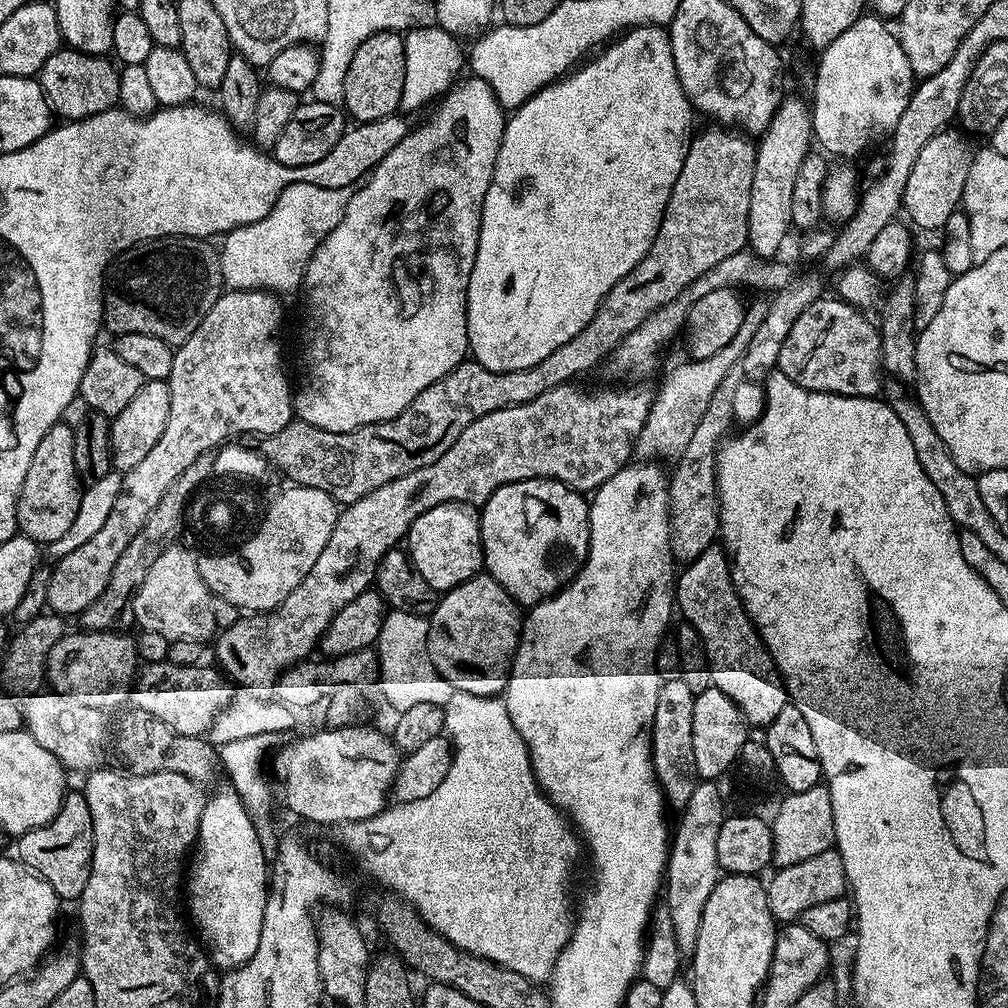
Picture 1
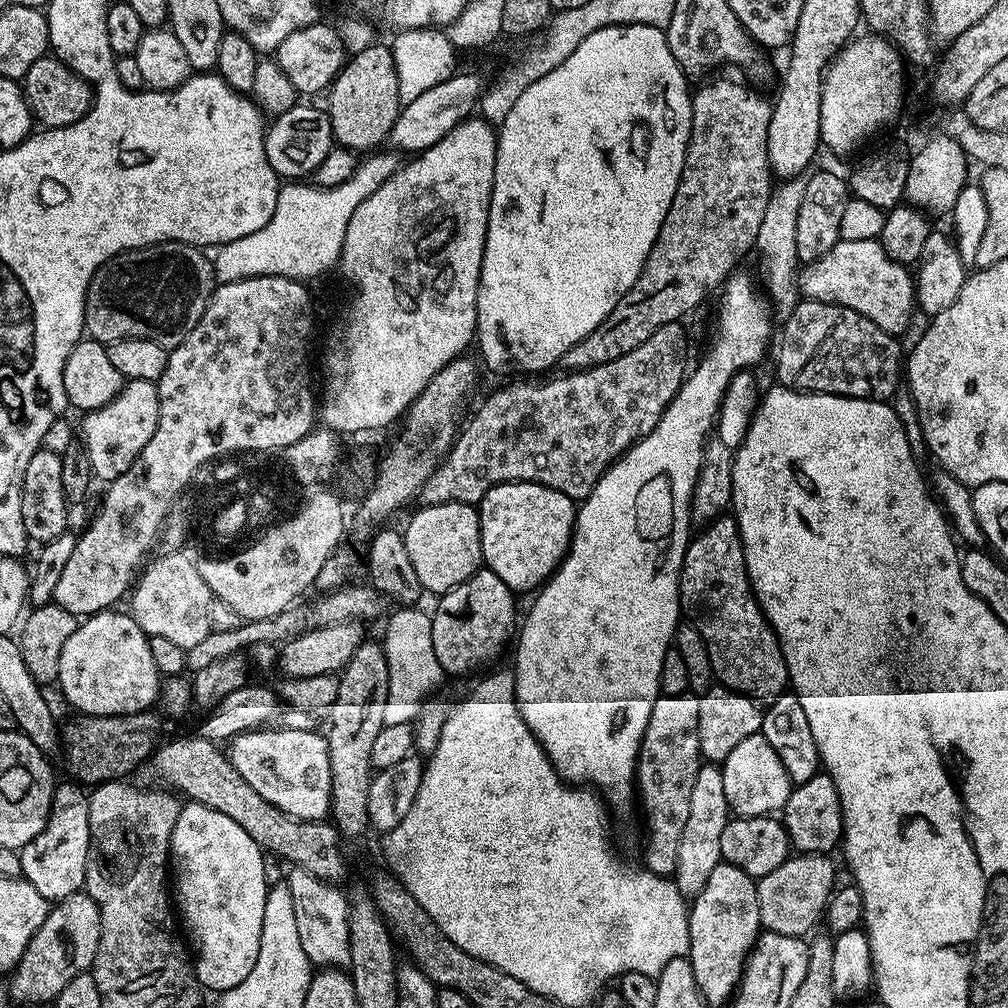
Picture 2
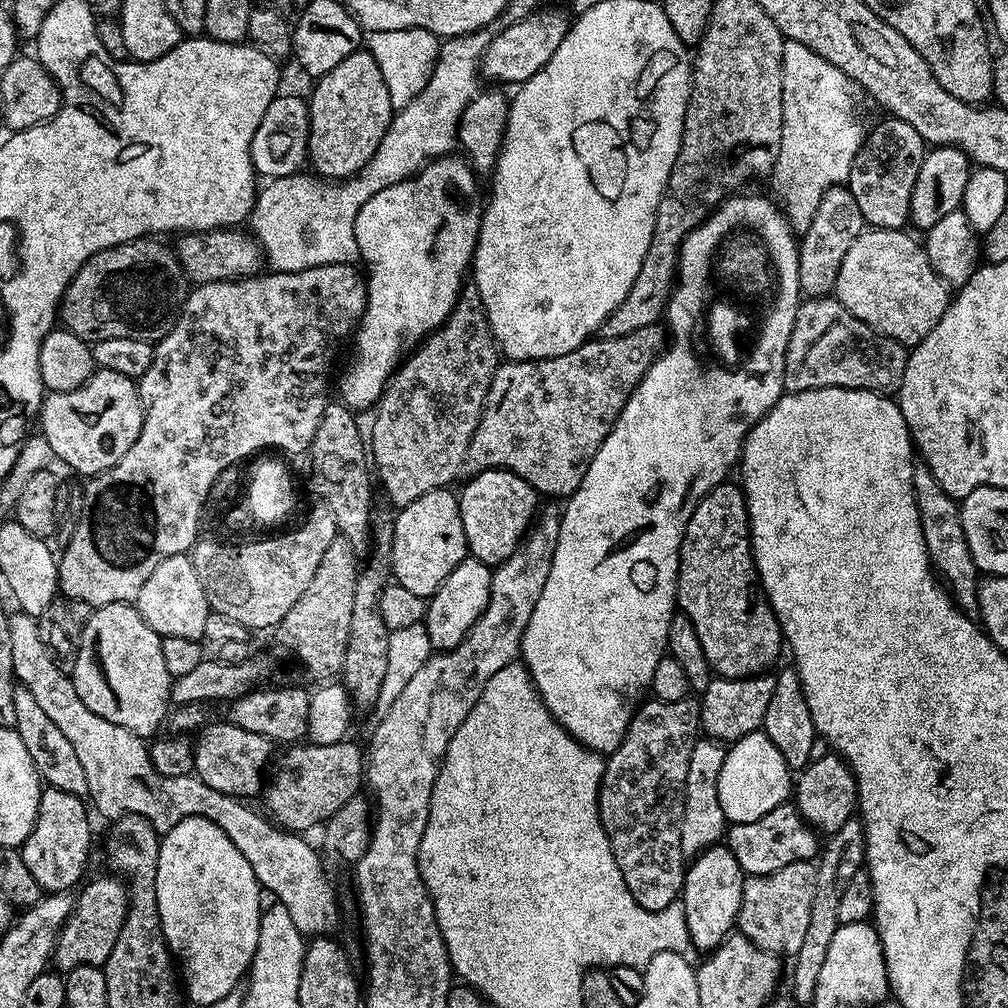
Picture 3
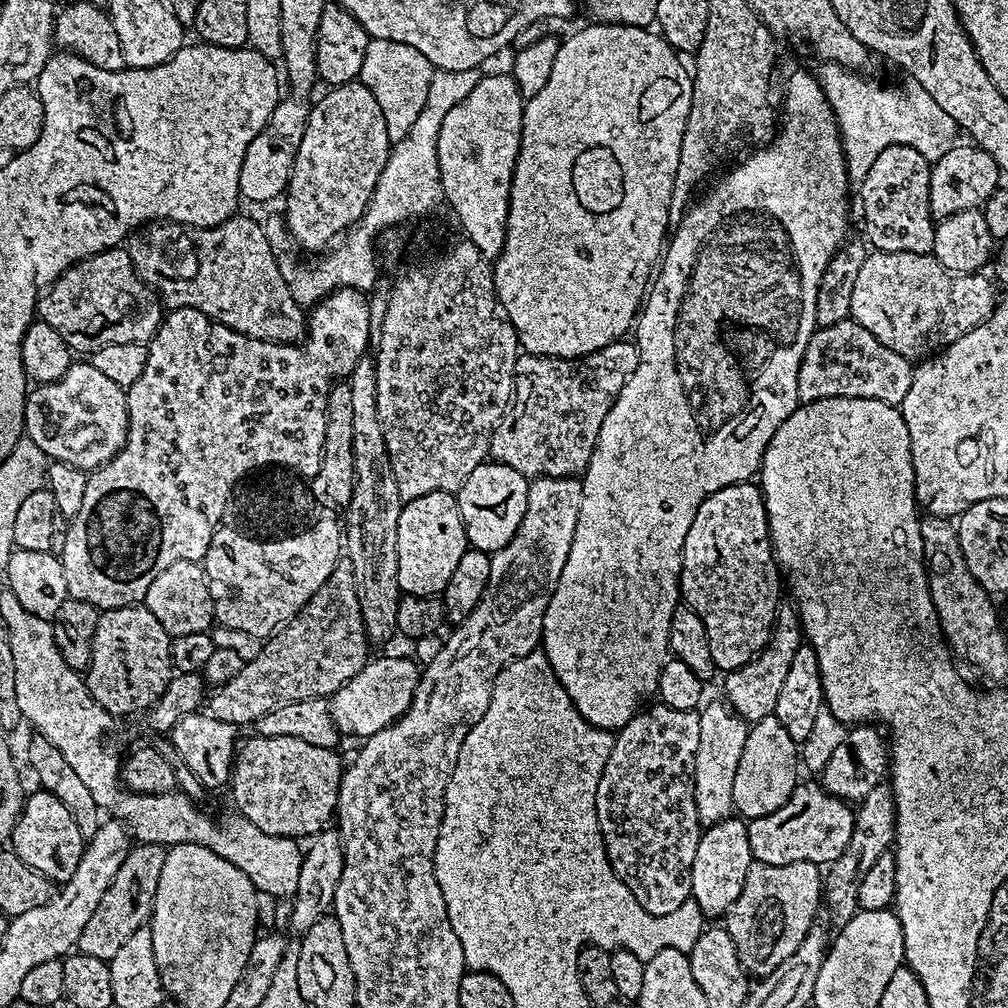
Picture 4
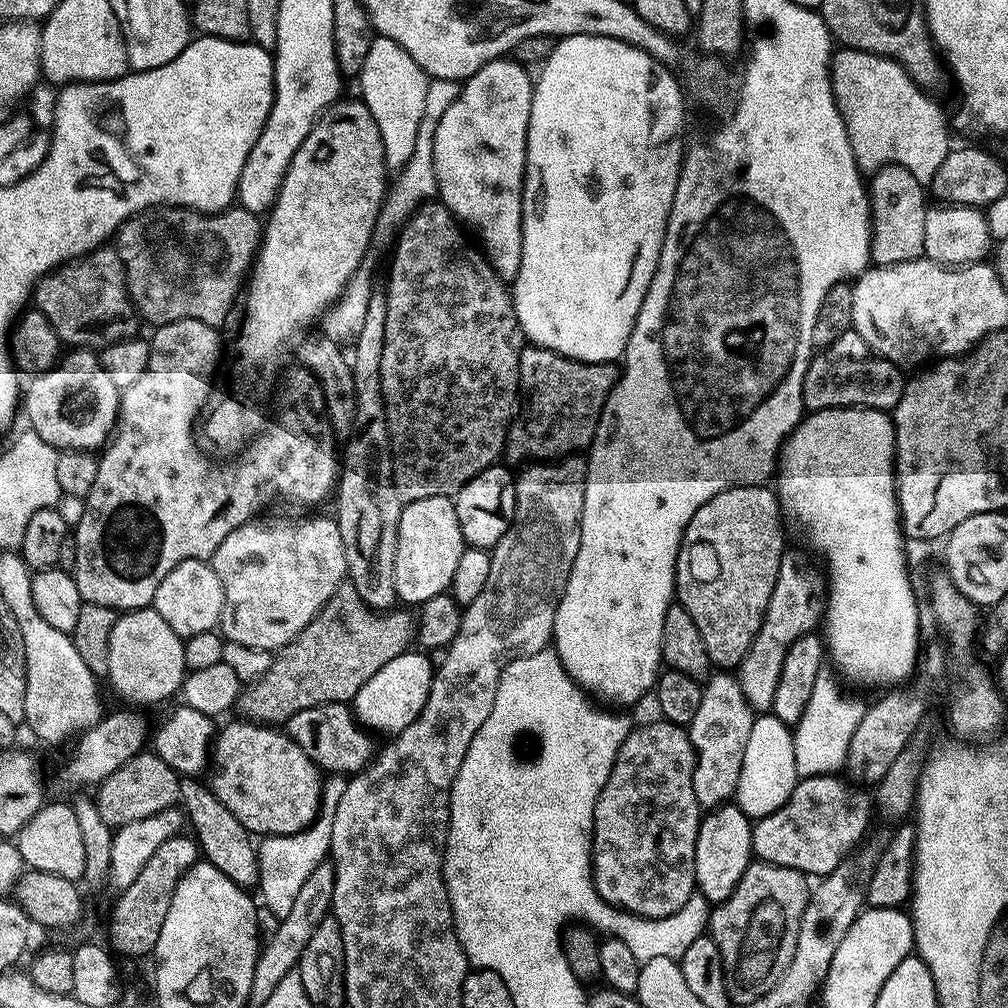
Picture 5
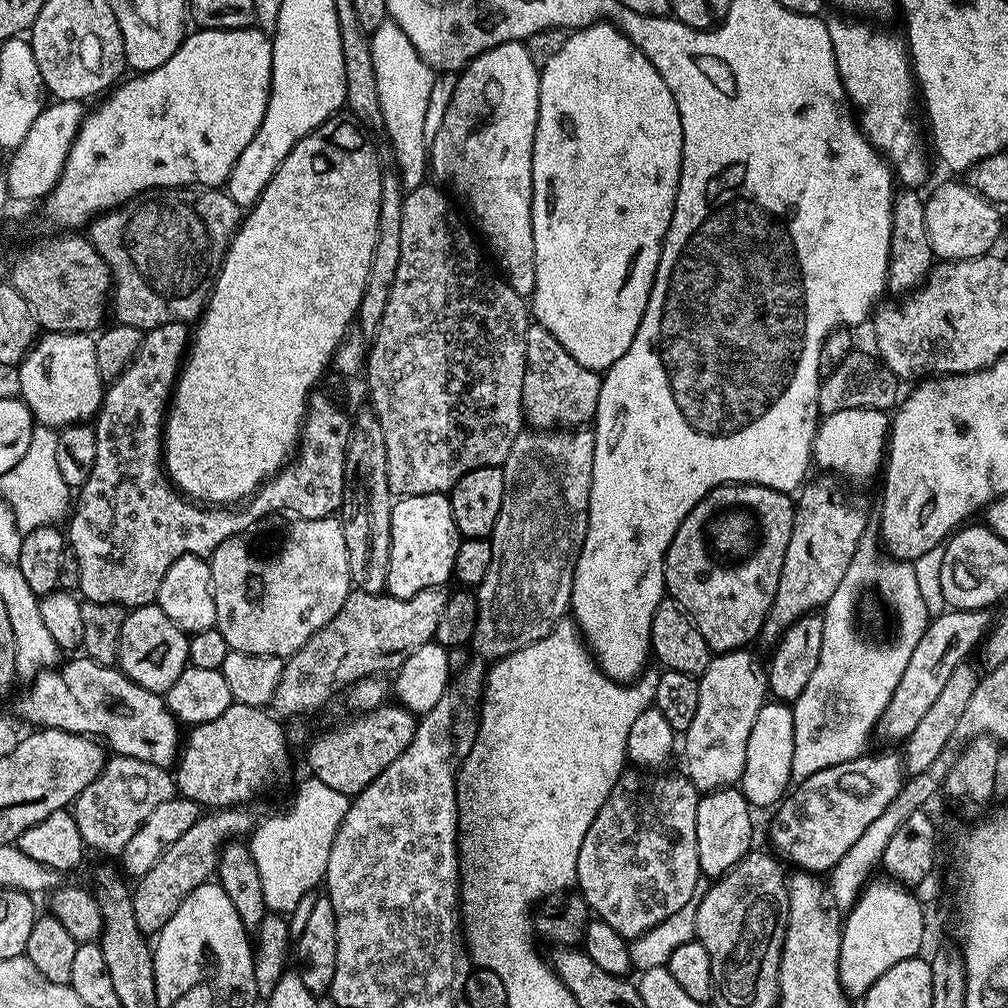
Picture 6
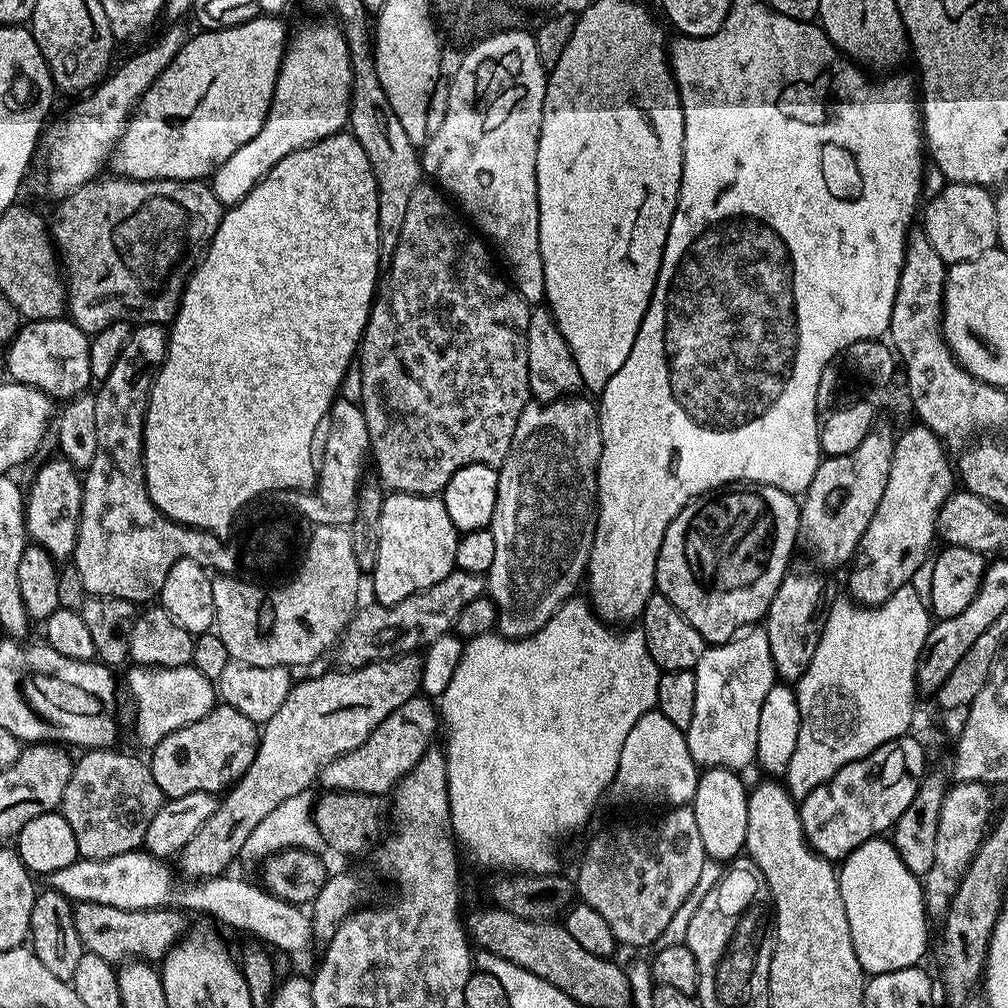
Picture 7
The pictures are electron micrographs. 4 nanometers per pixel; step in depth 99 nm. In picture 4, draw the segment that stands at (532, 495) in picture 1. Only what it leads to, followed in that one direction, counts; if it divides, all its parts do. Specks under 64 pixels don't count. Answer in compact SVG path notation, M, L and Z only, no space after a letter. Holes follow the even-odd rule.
M496 462L491 466L493 468L475 468L454 495L469 545L475 551L495 554L511 546L518 530L524 525L530 484L523 476L517 475L510 465Z

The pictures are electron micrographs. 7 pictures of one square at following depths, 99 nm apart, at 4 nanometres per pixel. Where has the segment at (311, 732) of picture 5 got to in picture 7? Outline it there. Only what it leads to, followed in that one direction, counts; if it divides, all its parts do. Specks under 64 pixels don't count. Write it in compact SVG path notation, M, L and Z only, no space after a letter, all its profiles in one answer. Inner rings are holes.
M417 694L410 697L372 731L370 738L366 738L362 746L325 765L318 777L319 783L324 783L325 789L334 792L367 792L378 797L391 793L400 783L400 779L410 774L414 766L418 766L422 754L426 754L433 747L436 720L438 724L438 708L428 696Z

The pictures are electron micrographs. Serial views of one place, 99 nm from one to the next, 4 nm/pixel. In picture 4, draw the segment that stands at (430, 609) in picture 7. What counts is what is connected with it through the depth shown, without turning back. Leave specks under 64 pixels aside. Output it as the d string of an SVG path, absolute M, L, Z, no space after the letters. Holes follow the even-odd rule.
M344 546L341 547L340 552L334 558L334 562L330 564L330 570L327 571L322 582L320 582L318 586L299 603L299 606L294 611L290 612L286 619L275 624L274 627L267 632L263 639L261 639L251 651L251 654L247 659L245 659L244 671L241 672L236 679L229 681L223 686L217 687L211 698L204 703L202 712L205 717L214 720L247 721L249 718L263 711L264 708L272 707L275 703L280 703L283 700L293 700L299 696L320 696L321 694L325 694L324 692L326 692L326 694L331 693L333 690L339 688L343 682L348 680L348 678L361 667L361 664L362 651L360 648L360 630L358 618L356 617L356 571L354 570L354 554L352 553L351 547Z

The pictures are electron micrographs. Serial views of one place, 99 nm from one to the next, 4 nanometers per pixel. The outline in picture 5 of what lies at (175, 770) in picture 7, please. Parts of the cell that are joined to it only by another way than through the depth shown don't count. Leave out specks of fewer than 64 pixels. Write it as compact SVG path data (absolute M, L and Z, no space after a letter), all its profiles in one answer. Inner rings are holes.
M243 718L219 729L210 752L210 789L218 802L226 806L234 818L250 834L289 836L307 828L319 815L322 806L322 773L304 750L290 739L279 727L261 726Z

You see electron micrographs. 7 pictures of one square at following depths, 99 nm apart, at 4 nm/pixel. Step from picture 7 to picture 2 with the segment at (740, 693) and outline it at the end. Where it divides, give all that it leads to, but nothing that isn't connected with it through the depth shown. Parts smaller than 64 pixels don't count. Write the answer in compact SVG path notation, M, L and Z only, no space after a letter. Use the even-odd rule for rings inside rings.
M716 762L701 763L690 794L690 815L686 817L686 827L682 829L682 842L678 842L678 862L674 873L675 886L685 898L694 898L702 886L706 886L706 878L710 878L714 866L722 863L722 830L726 830L729 819L721 765Z

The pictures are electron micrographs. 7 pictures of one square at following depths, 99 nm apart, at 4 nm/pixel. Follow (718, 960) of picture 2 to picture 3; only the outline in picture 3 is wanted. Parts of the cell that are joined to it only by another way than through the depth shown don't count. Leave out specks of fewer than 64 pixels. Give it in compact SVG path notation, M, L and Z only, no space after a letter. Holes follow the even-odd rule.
M723 843L713 844L687 865L682 903L688 939L693 949L701 948L701 953L711 953L737 927L745 879L746 874L738 866L738 858Z

